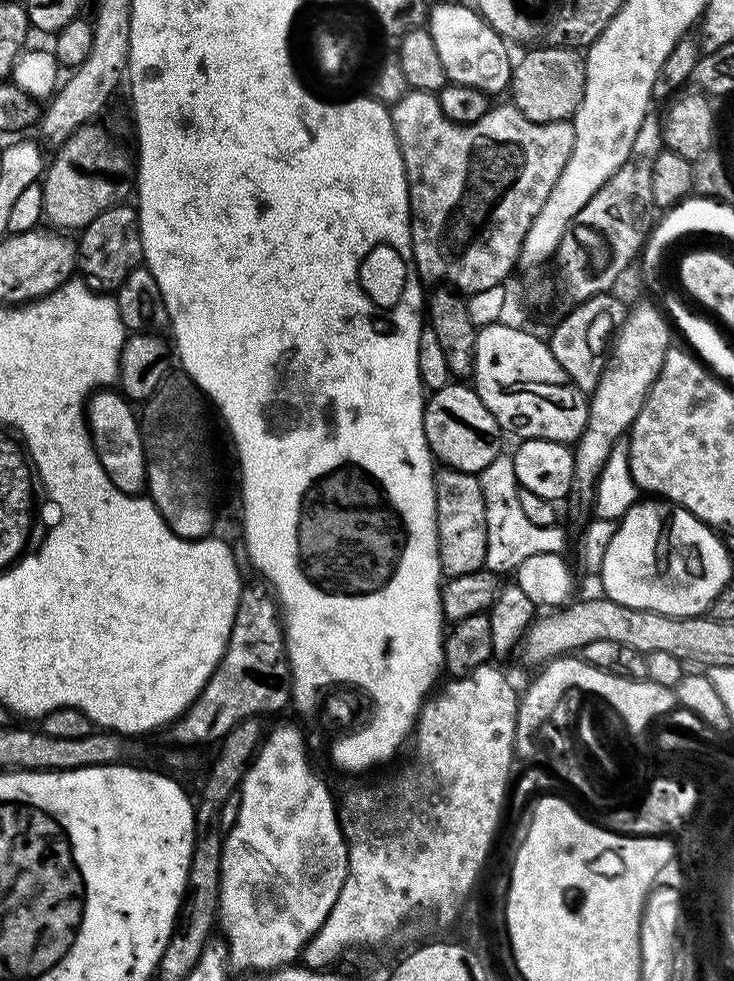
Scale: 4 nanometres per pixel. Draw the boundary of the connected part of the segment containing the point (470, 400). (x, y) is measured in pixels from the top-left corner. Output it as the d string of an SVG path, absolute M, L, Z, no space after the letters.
M450 382L444 388L435 389L425 399L424 433L426 434L428 449L432 451L433 457L441 465L457 468L459 472L478 474L482 470L486 470L486 466L490 466L490 462L494 462L494 458L498 458L502 454L502 448L500 448L500 436L502 437L500 423L496 421L494 414L490 414L490 410L486 410L486 406L482 402L480 395L476 393L475 387L469 385L467 388L464 384Z

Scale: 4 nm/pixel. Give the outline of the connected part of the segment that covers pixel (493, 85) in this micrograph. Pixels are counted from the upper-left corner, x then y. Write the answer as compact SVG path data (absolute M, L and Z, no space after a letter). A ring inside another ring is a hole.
M432 4L427 9L426 27L430 38L434 38L434 50L438 50L438 58L444 67L444 75L453 84L470 86L481 94L509 91L512 82L513 57L508 57L509 45L504 37L497 34L475 7L464 4Z

